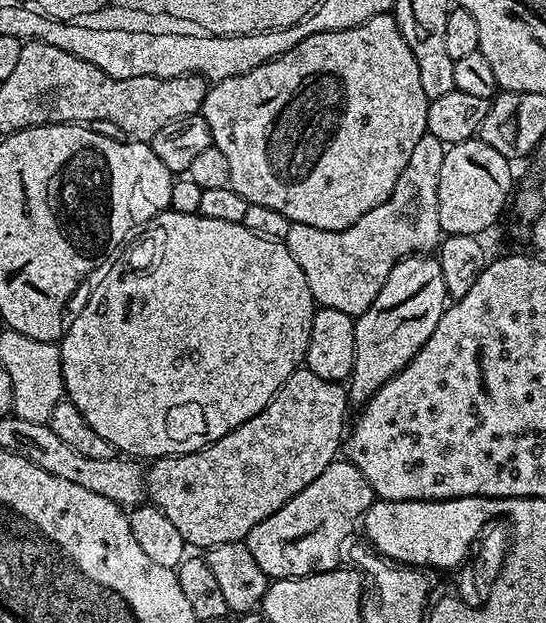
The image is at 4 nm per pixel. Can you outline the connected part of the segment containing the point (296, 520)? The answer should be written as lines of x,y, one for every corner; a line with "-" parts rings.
347,459
334,460
310,487
302,487
286,507
278,507
270,519
262,519
258,527
249,531
246,544
250,555
254,555
258,567
262,567
270,579
331,573
341,564
339,536
358,529
360,516
367,514
373,500
366,475

